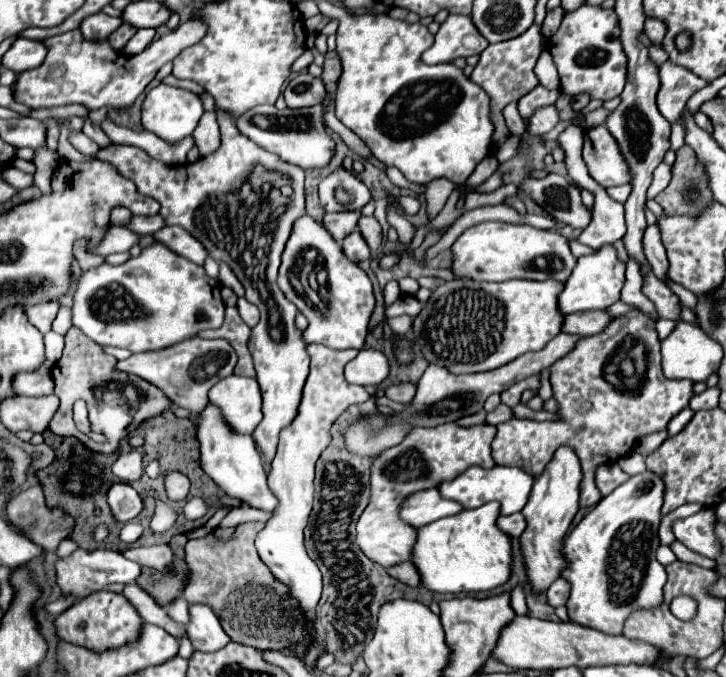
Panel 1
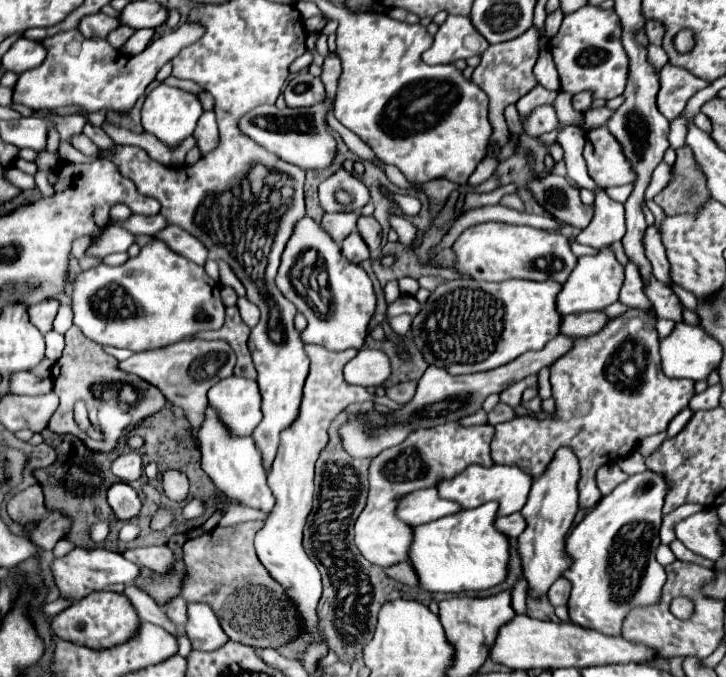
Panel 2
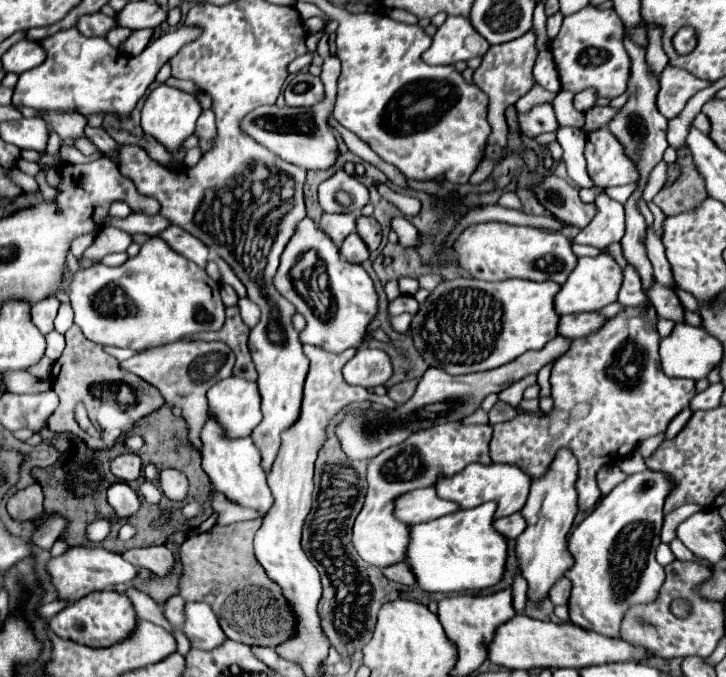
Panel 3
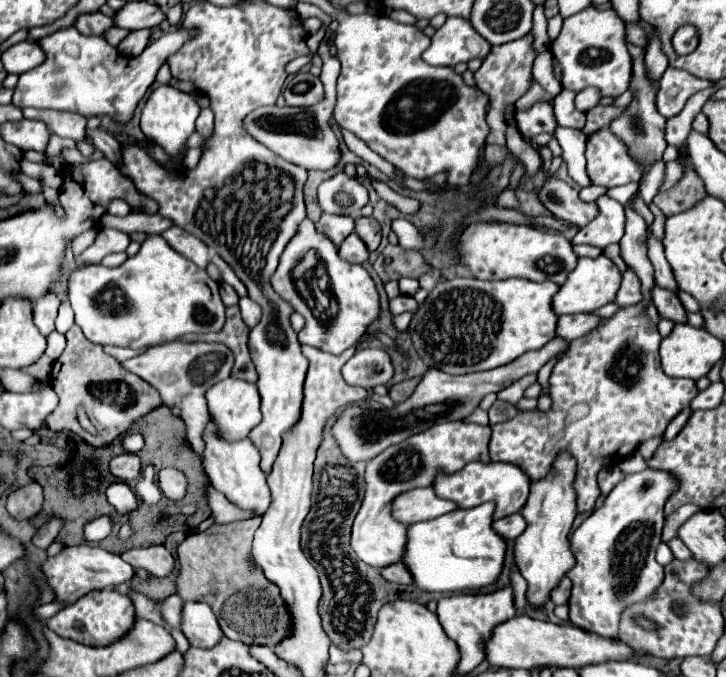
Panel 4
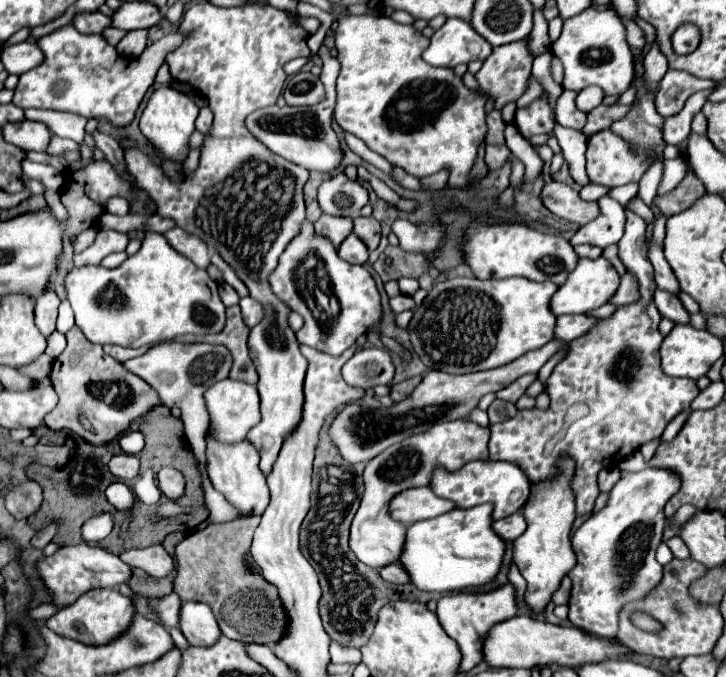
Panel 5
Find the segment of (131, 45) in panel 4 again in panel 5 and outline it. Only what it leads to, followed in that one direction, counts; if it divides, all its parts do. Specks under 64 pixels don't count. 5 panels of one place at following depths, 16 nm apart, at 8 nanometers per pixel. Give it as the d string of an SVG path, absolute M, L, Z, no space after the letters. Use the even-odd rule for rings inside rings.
M136 30L136 32L128 32L116 46L116 50L120 52L120 56L140 56L146 48L146 30Z

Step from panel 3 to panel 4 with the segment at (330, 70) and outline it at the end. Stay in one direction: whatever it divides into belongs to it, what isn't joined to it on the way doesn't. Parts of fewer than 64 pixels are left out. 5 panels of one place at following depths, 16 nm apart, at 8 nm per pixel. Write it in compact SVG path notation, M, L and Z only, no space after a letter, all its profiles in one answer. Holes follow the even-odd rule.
M325 38L322 40L317 53L323 60L319 78L324 85L326 98L320 104L314 104L308 108L304 108L304 106L300 106L300 108L292 108L292 106L258 108L246 116L244 128L258 142L262 142L274 154L282 156L284 160L288 160L292 164L298 164L306 170L332 170L332 168L336 168L336 164L340 162L340 156L342 156L338 138L330 126L332 110L336 104L336 78L340 74L340 62L338 62L337 57L331 56Z

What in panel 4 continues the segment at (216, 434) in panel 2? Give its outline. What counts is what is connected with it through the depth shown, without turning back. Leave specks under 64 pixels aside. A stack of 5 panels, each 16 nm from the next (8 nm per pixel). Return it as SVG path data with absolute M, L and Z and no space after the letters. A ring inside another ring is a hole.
M212 422L204 430L204 470L212 482L212 486L222 492L228 502L242 510L252 510L256 514L262 514L270 504L270 490L266 486L266 474L260 470L260 454L256 448L252 448L250 440L238 440L238 442L222 442L216 438L216 432L212 430Z

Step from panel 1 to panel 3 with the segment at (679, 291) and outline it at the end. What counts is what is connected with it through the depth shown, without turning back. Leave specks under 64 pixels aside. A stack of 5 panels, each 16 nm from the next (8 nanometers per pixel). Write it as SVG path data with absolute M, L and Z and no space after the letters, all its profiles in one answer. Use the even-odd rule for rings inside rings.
M676 288L676 294L678 294L678 298L680 298L680 302L682 302L682 306L686 308L686 310L690 310L690 312L698 312L698 302L696 302L696 298L692 298L688 292L684 292L682 288Z

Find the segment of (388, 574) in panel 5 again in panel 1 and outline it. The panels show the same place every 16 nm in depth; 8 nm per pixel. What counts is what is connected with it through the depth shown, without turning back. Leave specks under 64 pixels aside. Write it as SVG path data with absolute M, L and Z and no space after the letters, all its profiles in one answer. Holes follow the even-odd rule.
M404 562L404 564L396 564L396 566L390 566L388 568L388 574L408 586L418 586L420 584L420 576L414 568L412 562Z

